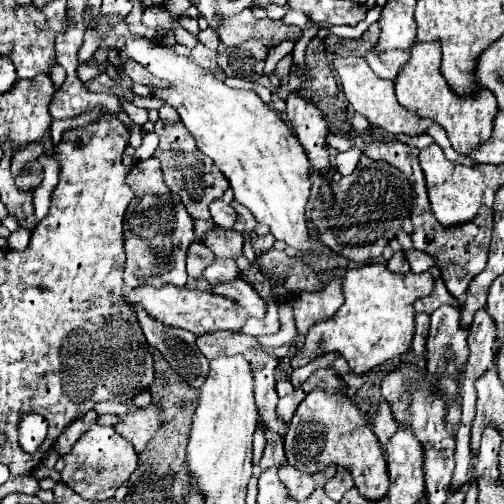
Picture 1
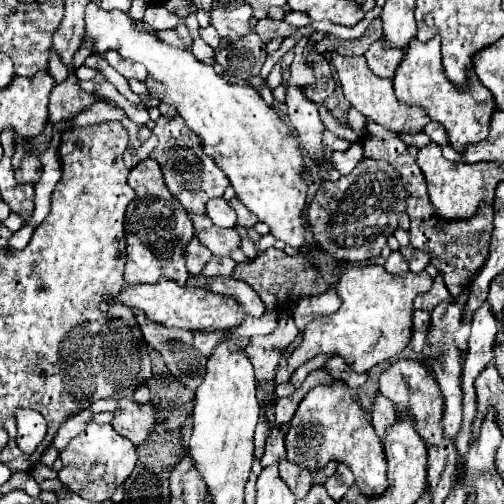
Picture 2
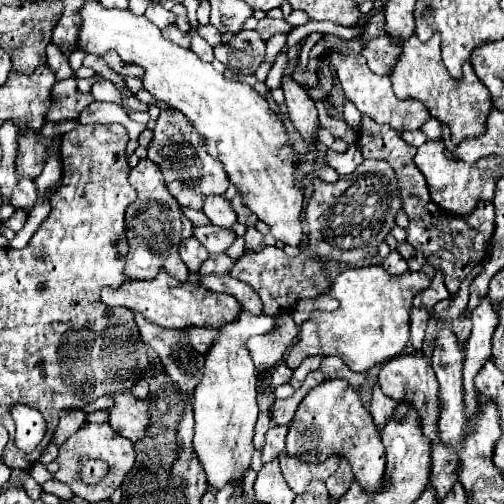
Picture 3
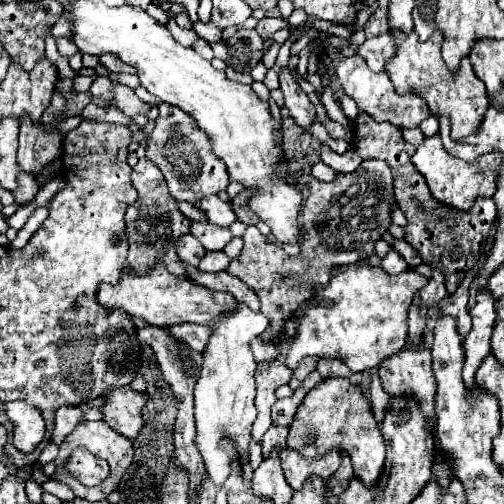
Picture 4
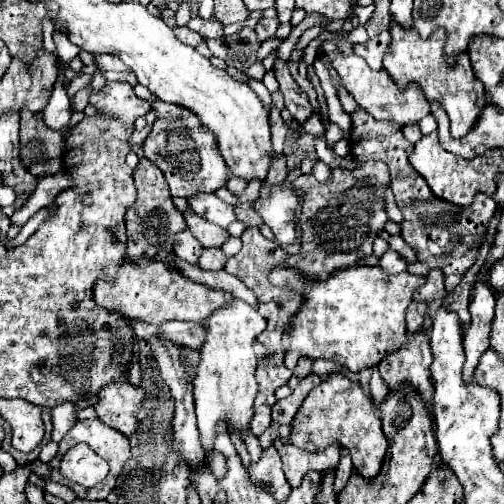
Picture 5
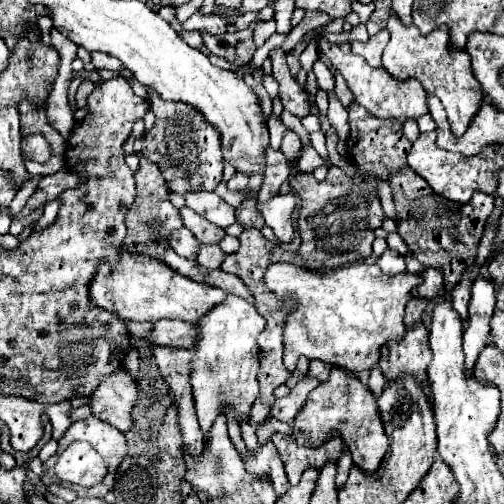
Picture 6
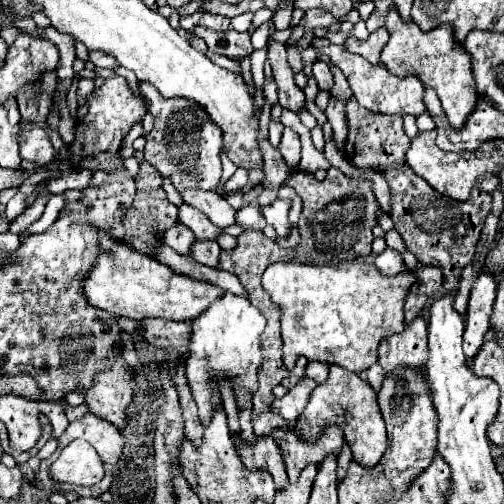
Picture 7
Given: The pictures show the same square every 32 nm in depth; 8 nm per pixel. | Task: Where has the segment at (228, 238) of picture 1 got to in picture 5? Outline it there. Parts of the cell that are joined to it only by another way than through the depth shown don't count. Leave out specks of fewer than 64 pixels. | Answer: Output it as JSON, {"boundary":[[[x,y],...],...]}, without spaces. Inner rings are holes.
{"boundary":[[[188,212],[188,214],[184,214],[184,218],[188,222],[188,230],[200,240],[200,244],[204,248],[222,248],[222,244],[230,238],[226,228],[210,224],[202,216],[196,216],[196,214]]]}

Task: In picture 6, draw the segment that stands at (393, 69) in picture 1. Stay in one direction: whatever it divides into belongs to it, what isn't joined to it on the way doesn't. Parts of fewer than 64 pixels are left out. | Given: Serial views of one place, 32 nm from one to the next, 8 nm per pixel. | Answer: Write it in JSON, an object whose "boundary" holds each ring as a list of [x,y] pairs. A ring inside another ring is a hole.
{"boundary":[[[380,30],[376,36],[372,36],[368,42],[352,42],[352,52],[354,54],[360,54],[366,58],[366,62],[372,66],[372,68],[380,68],[382,62],[382,52],[388,44],[390,36],[388,36],[388,30]]]}

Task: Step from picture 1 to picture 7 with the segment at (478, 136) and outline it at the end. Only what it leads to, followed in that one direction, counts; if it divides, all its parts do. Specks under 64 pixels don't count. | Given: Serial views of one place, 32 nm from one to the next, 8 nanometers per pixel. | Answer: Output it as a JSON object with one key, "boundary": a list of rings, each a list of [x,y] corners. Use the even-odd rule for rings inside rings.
{"boundary":[[[390,8],[386,16],[386,30],[390,32],[390,40],[382,50],[382,64],[398,76],[414,74],[426,88],[434,88],[450,126],[456,130],[464,128],[472,108],[476,108],[476,102],[480,100],[480,94],[476,92],[476,82],[472,78],[470,56],[460,44],[456,44],[452,28],[446,24],[442,30],[422,32],[414,22],[404,22],[400,14]]]}

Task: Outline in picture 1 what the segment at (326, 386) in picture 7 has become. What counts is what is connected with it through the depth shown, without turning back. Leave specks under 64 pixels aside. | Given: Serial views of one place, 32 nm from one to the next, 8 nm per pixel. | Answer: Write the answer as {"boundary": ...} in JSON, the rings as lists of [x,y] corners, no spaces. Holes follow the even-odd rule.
{"boundary":[[[316,390],[304,398],[294,418],[288,422],[284,450],[286,462],[308,474],[324,472],[332,464],[346,468],[354,478],[356,490],[366,500],[376,502],[388,494],[388,470],[380,442],[362,412],[340,392],[326,394]]]}

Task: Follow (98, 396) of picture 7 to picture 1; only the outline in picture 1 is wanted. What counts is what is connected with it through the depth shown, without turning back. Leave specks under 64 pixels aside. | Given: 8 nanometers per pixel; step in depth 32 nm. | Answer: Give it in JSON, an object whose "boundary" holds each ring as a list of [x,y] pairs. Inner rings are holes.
{"boundary":[[[126,404],[130,410],[126,416],[120,418],[120,424],[116,426],[116,432],[126,438],[128,442],[132,442],[134,450],[140,454],[146,444],[150,442],[150,438],[160,430],[162,420],[160,420],[160,410],[158,406],[150,404],[144,410],[132,408],[132,404]]]}

